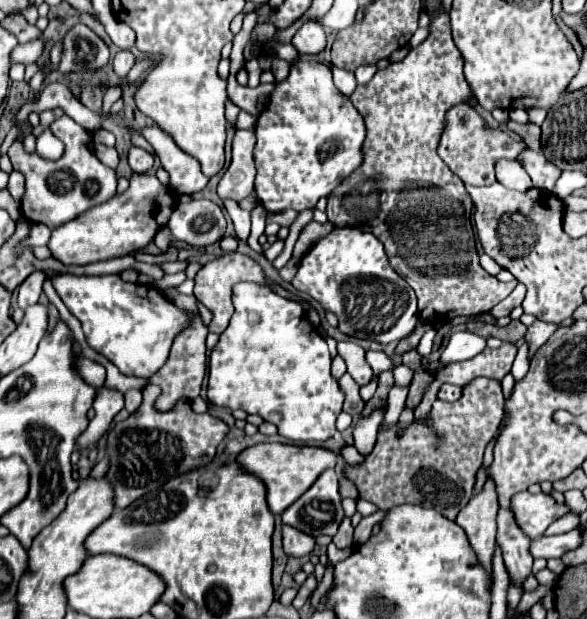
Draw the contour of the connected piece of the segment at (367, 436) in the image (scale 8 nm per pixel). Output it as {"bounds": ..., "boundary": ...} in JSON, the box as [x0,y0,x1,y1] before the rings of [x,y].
{"bounds":[353,409,385,455],"boundary":[[[377,409],[377,411],[373,411],[371,417],[357,421],[353,435],[355,435],[355,449],[361,455],[369,455],[373,451],[375,441],[377,441],[377,427],[383,421],[383,415],[385,415],[385,411]]]}

